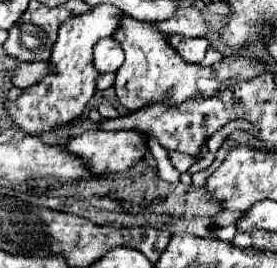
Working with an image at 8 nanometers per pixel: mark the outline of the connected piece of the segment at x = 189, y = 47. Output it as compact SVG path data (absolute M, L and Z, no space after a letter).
M174 34L174 36L170 36L170 44L172 44L172 48L176 48L176 52L178 52L186 62L198 64L198 62L204 60L208 40L206 40L206 38L186 38L186 36Z

